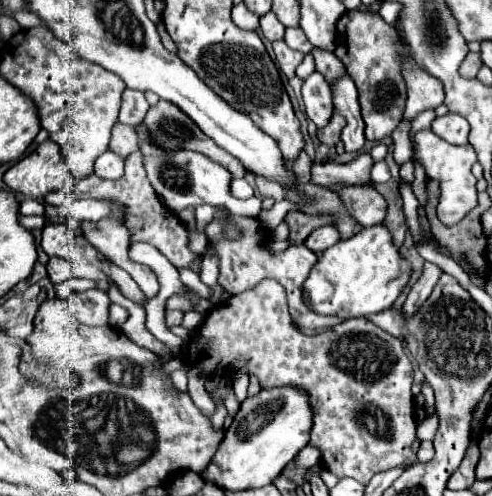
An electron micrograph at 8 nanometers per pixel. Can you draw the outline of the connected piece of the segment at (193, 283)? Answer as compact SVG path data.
M181 268L178 271L183 284L188 285L190 289L194 289L196 293L200 293L200 297L208 297L210 291L208 291L208 287L200 281L199 275L187 268Z

